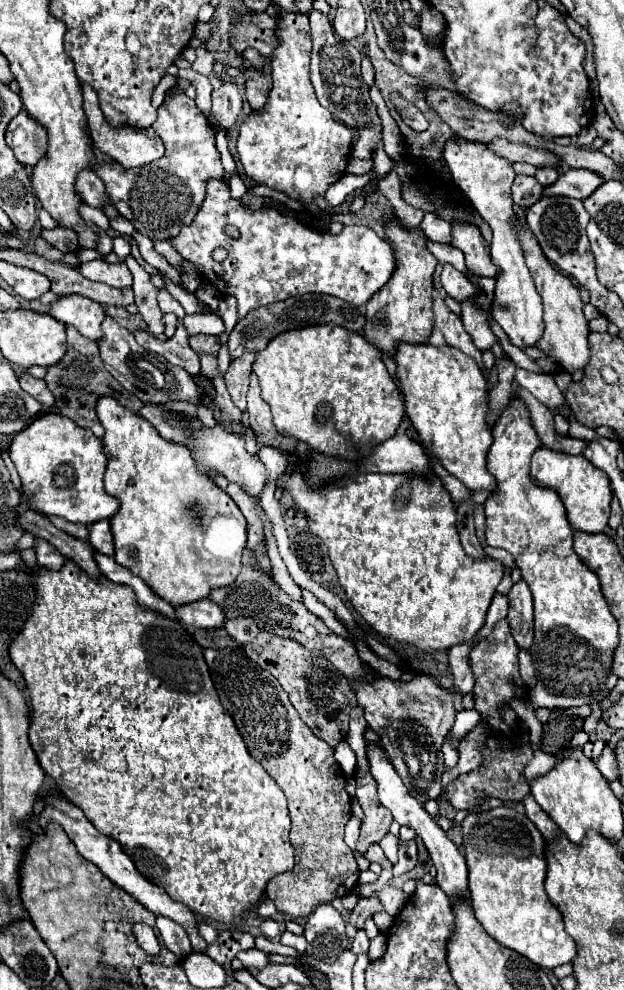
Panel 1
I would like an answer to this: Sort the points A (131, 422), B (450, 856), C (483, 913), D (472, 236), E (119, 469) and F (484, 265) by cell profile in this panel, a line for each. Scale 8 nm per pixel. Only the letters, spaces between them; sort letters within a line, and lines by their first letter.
A E
B
C
D F

